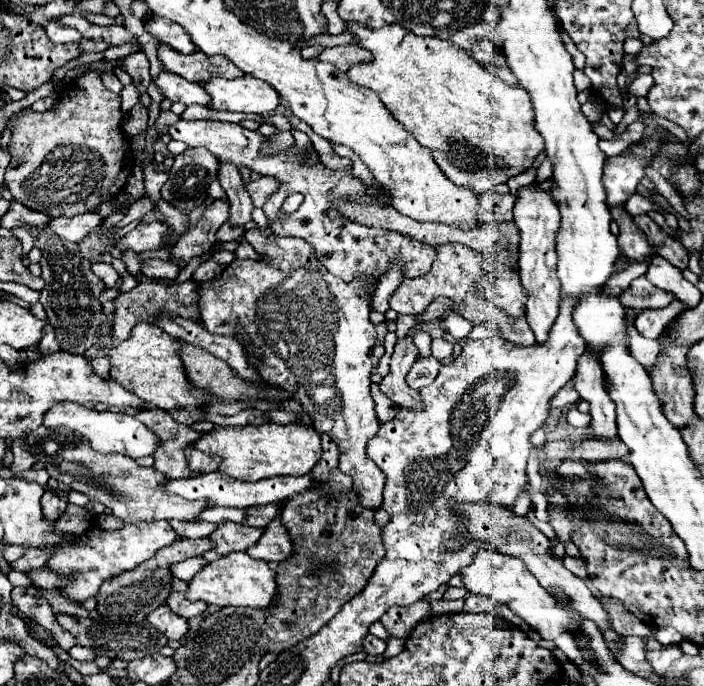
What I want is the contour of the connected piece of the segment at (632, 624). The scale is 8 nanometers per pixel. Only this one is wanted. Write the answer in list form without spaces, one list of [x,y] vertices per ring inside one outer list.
[[[602,596],[600,602],[610,612],[610,622],[616,634],[620,636],[650,636],[652,634],[652,628],[640,622],[628,610],[624,610],[622,602],[616,602],[614,598],[606,598],[606,596]]]

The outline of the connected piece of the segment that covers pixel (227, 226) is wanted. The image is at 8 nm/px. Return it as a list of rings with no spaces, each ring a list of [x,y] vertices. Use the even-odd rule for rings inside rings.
[[[224,222],[216,232],[216,238],[221,241],[238,240],[244,236],[244,226],[232,226],[230,222]]]

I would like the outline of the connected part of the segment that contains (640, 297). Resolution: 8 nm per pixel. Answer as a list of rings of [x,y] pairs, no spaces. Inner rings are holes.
[[[644,276],[632,280],[632,284],[620,294],[620,302],[624,308],[632,310],[634,314],[640,314],[644,310],[664,308],[672,302],[672,294],[652,286]]]

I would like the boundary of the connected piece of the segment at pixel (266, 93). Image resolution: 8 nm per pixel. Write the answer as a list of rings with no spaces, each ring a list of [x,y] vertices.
[[[244,76],[236,80],[210,78],[208,82],[204,82],[204,90],[210,96],[210,104],[206,106],[210,110],[268,114],[280,102],[278,92],[268,86],[268,82],[254,76]]]

